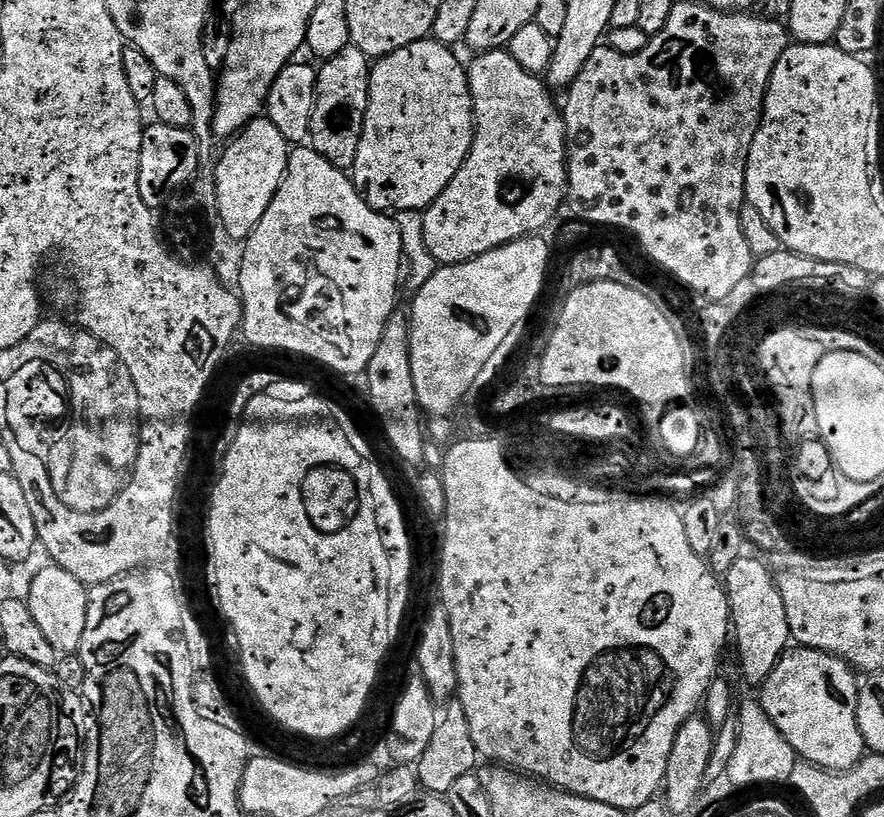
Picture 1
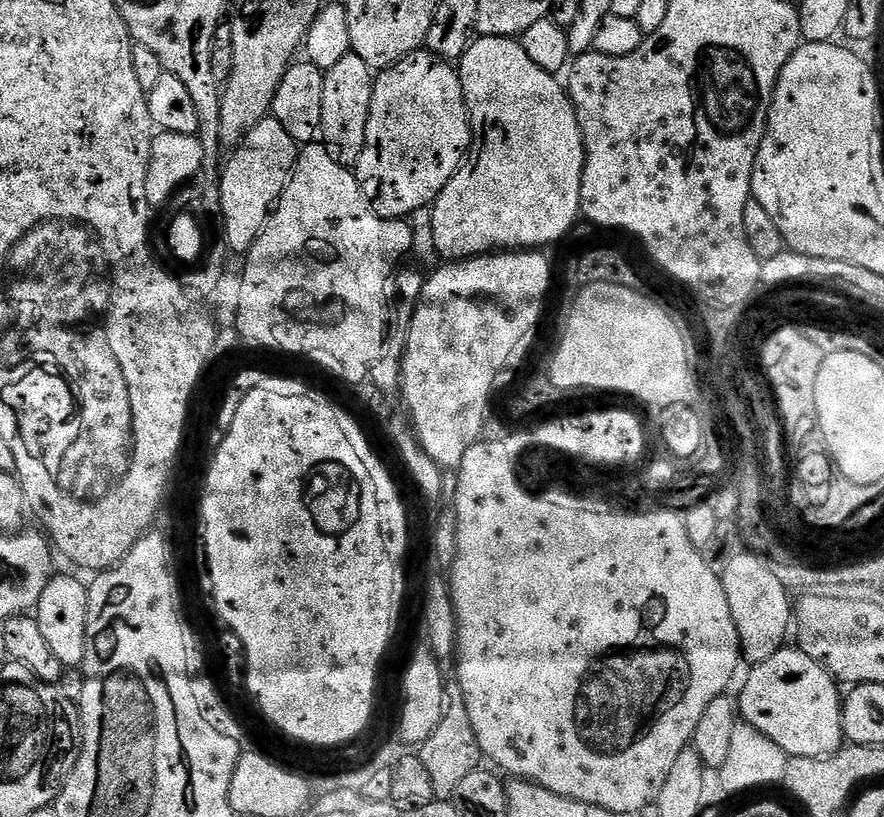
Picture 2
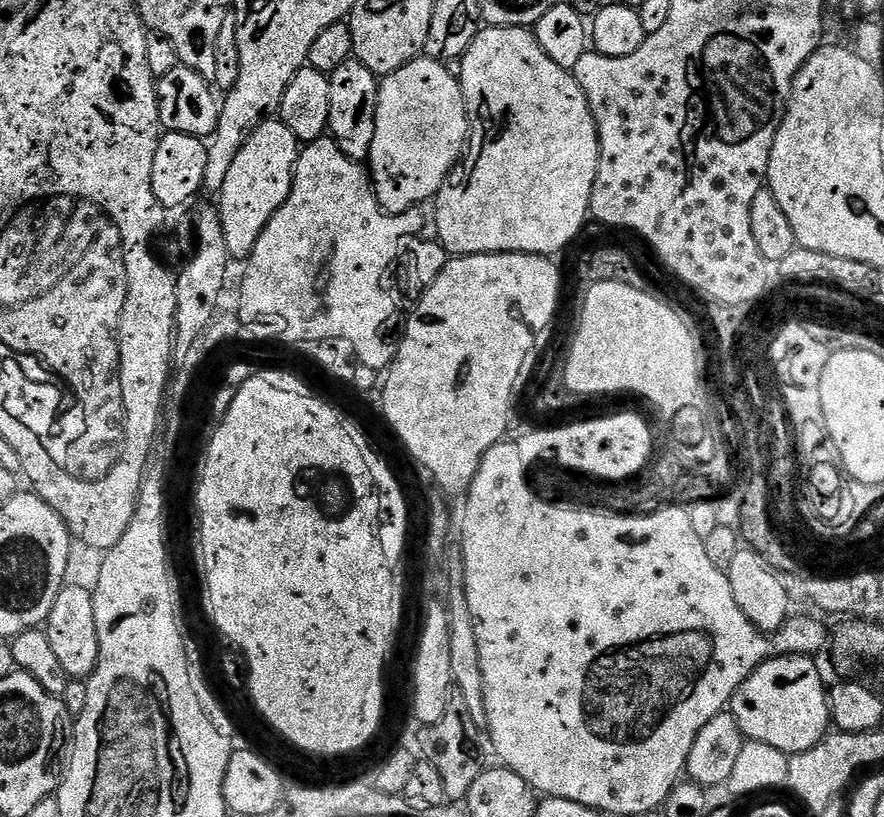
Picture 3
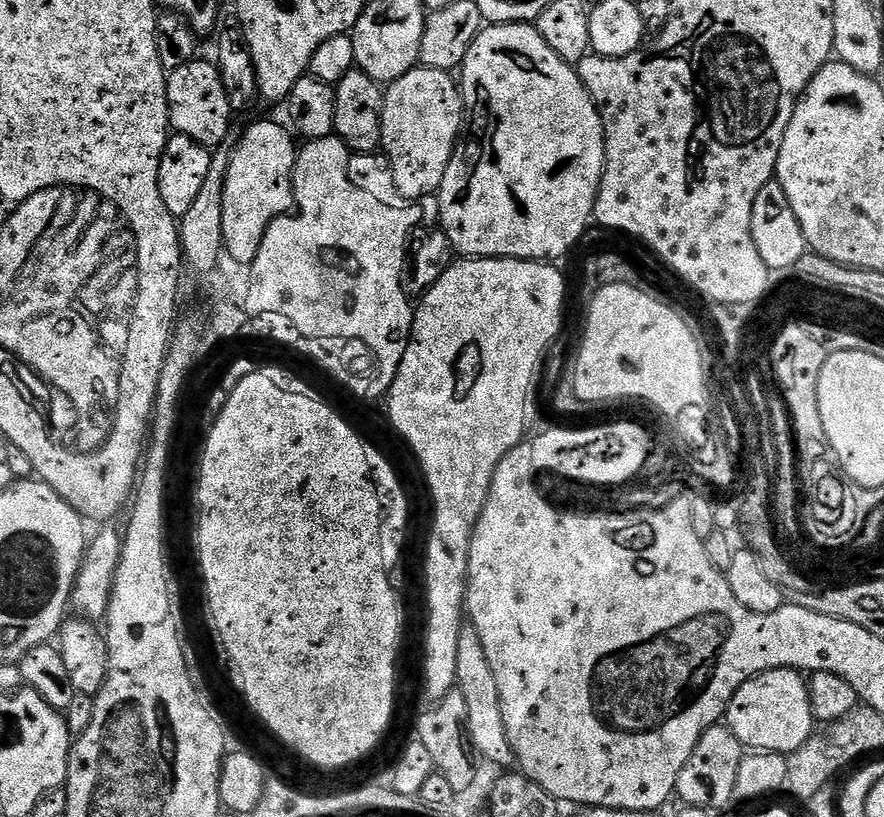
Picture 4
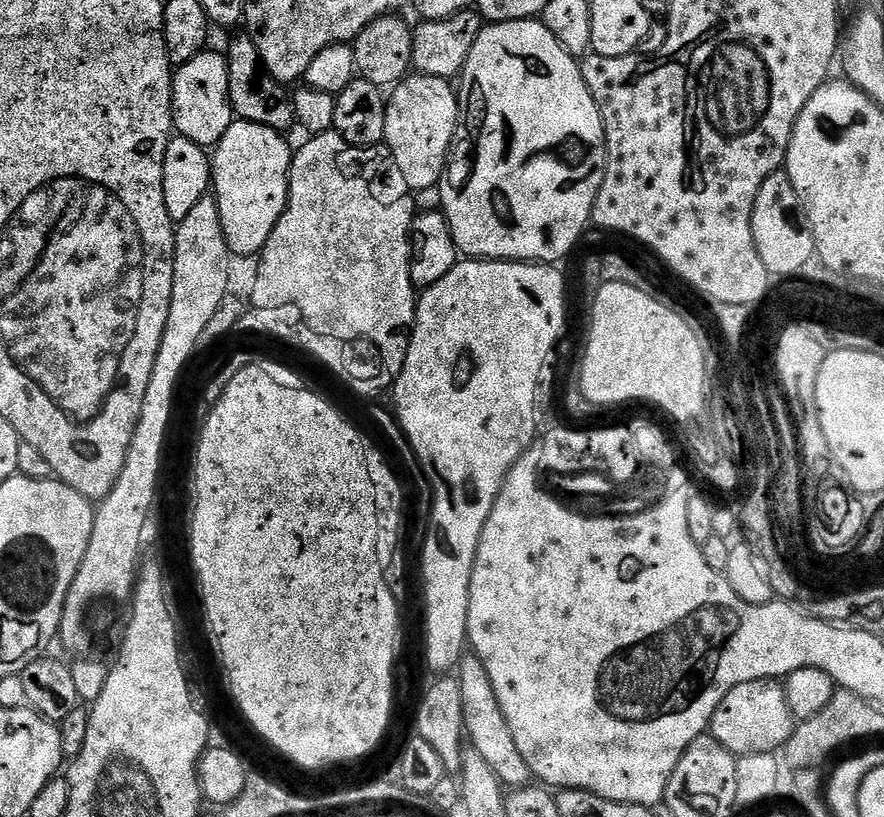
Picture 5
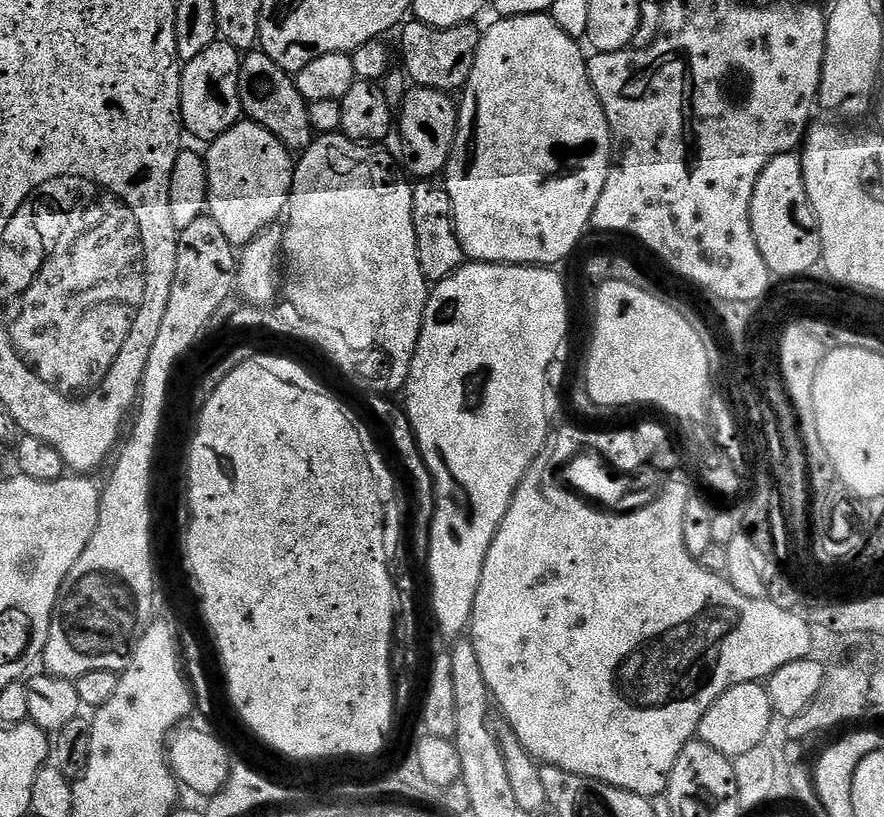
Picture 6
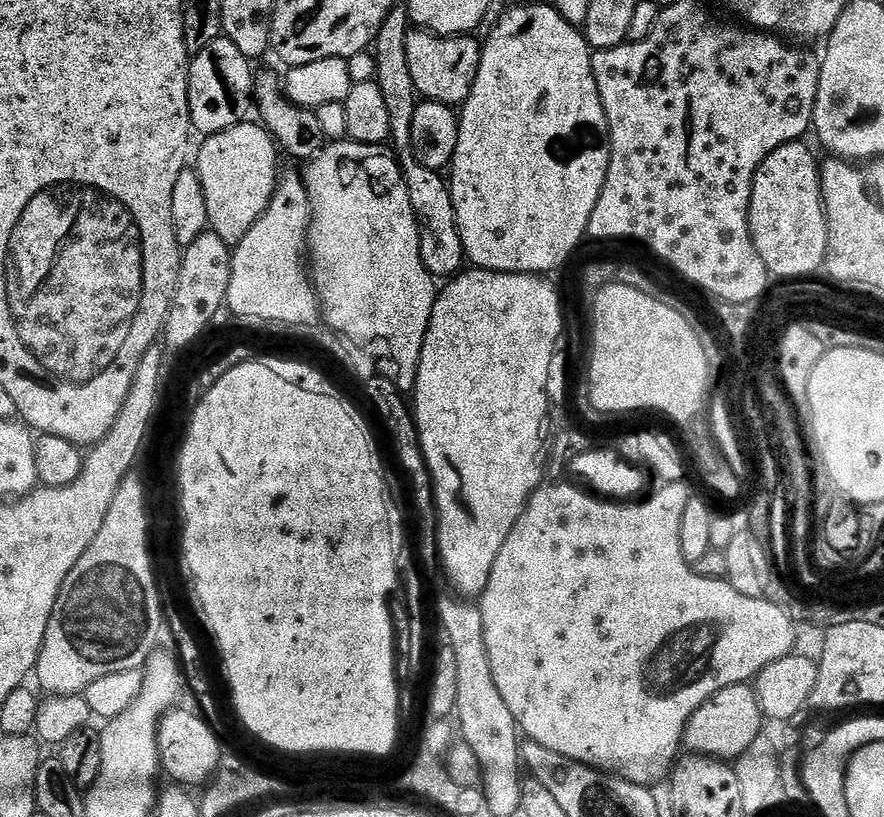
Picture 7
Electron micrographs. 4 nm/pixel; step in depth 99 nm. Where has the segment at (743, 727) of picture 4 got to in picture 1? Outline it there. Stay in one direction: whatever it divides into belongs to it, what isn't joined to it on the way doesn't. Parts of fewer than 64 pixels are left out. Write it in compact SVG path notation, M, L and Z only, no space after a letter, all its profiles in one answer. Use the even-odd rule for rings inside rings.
M793 647L780 657L774 669L759 689L758 703L764 713L778 726L778 730L790 742L801 761L817 764L830 772L845 772L852 768L866 755L866 745L856 717L856 698L858 695L857 673L840 659L828 652L819 652L817 648Z

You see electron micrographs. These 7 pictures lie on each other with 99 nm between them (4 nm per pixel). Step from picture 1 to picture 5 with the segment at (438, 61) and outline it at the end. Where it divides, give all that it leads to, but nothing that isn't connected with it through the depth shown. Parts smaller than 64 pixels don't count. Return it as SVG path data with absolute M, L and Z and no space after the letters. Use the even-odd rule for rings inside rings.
M412 74L391 89L386 103L384 144L398 162L402 178L406 178L409 189L435 189L444 176L448 151L462 123L462 104L457 89L442 78Z

